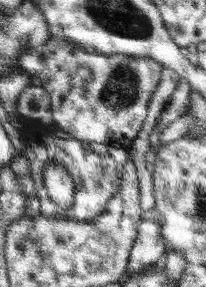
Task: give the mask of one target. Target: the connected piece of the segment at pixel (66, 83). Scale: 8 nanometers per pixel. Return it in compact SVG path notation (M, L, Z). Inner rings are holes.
M50 36L37 48L21 50L19 68L40 84L49 94L53 126L69 133L83 143L105 144L109 148L130 149L146 120L148 103L161 83L163 68L157 61L127 54L86 53L70 42Z

